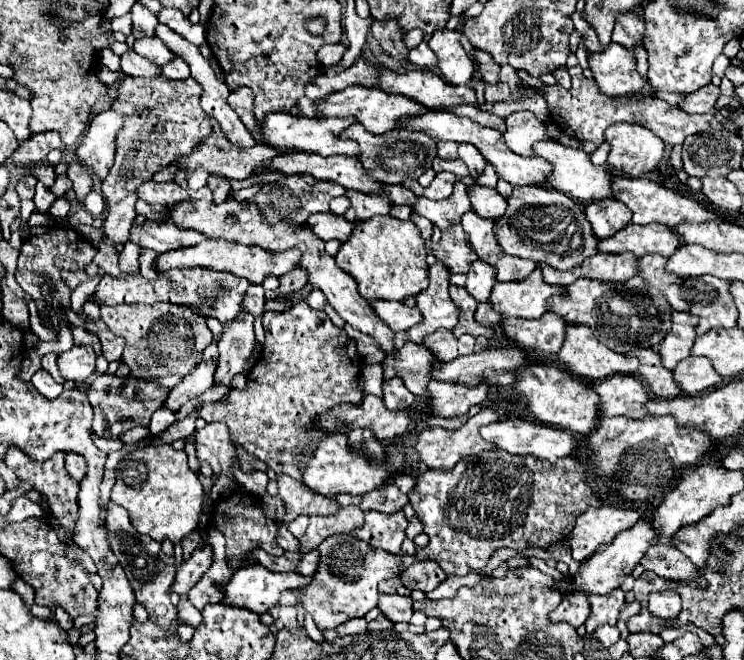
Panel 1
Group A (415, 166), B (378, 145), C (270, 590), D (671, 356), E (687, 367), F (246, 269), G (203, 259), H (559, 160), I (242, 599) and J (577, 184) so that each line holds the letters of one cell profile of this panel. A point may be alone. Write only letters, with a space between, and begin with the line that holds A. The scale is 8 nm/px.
A B
C I
D
E
F G
H J

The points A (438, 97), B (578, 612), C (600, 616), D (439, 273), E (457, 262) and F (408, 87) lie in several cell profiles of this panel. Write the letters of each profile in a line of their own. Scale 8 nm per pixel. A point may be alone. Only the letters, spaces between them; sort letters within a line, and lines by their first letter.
A F
B
C
D
E

